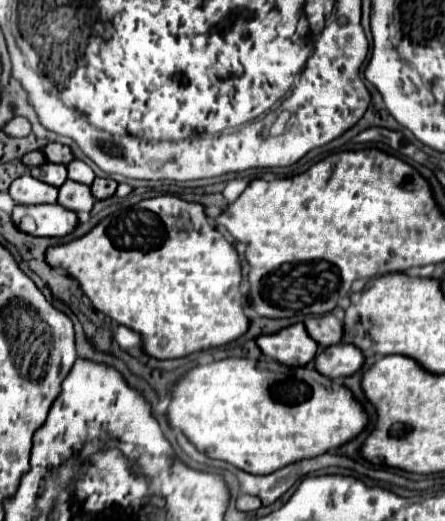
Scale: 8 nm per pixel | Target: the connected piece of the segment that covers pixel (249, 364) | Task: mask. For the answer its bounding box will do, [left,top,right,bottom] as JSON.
[168,358,370,474]

